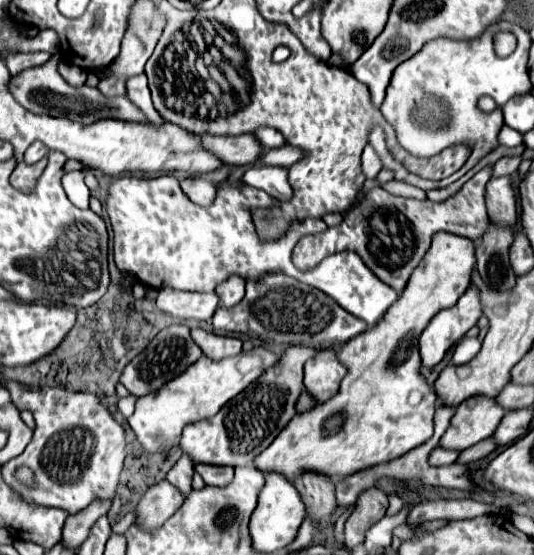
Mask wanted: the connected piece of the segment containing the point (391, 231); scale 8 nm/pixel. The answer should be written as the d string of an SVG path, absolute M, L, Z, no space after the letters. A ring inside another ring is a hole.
M491 165L483 167L461 187L459 193L455 193L443 203L435 203L429 199L425 201L405 199L387 193L383 187L375 187L365 195L365 199L357 205L357 209L353 207L351 211L345 213L343 223L329 227L323 233L303 237L293 249L293 265L301 271L307 271L337 251L355 251L383 283L401 293L413 269L427 253L431 237L437 231L465 235L473 241L477 241L485 233L489 225L489 215L485 207L485 185L491 179L491 175L493 167Z

